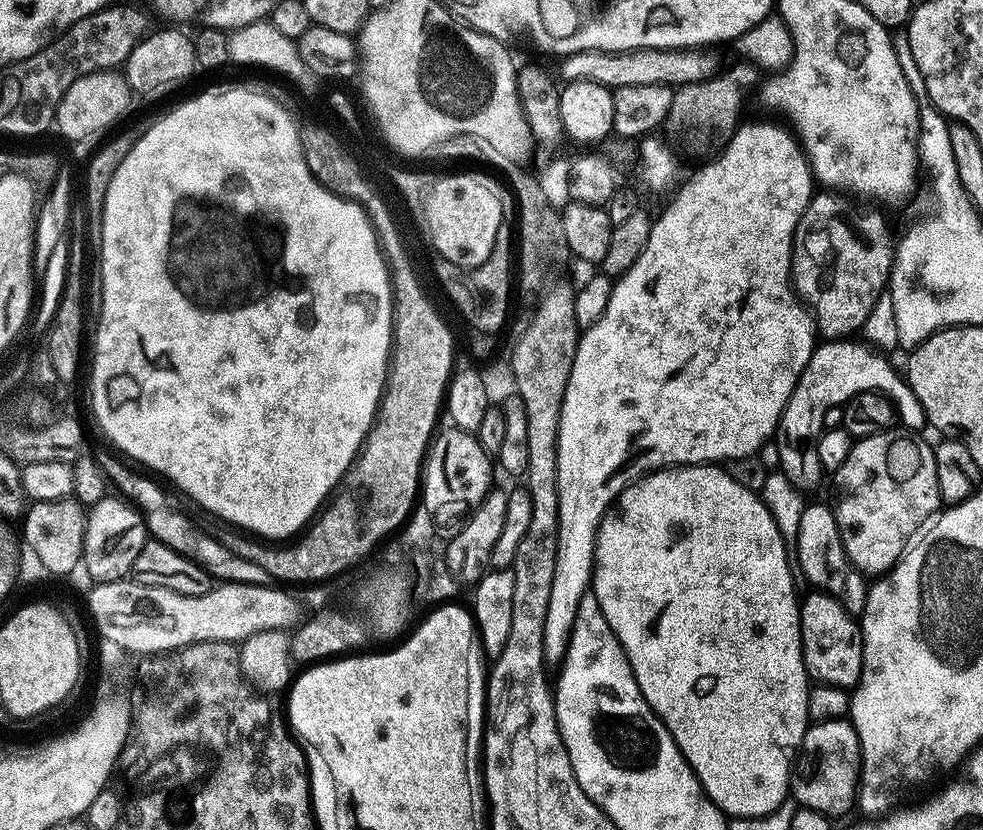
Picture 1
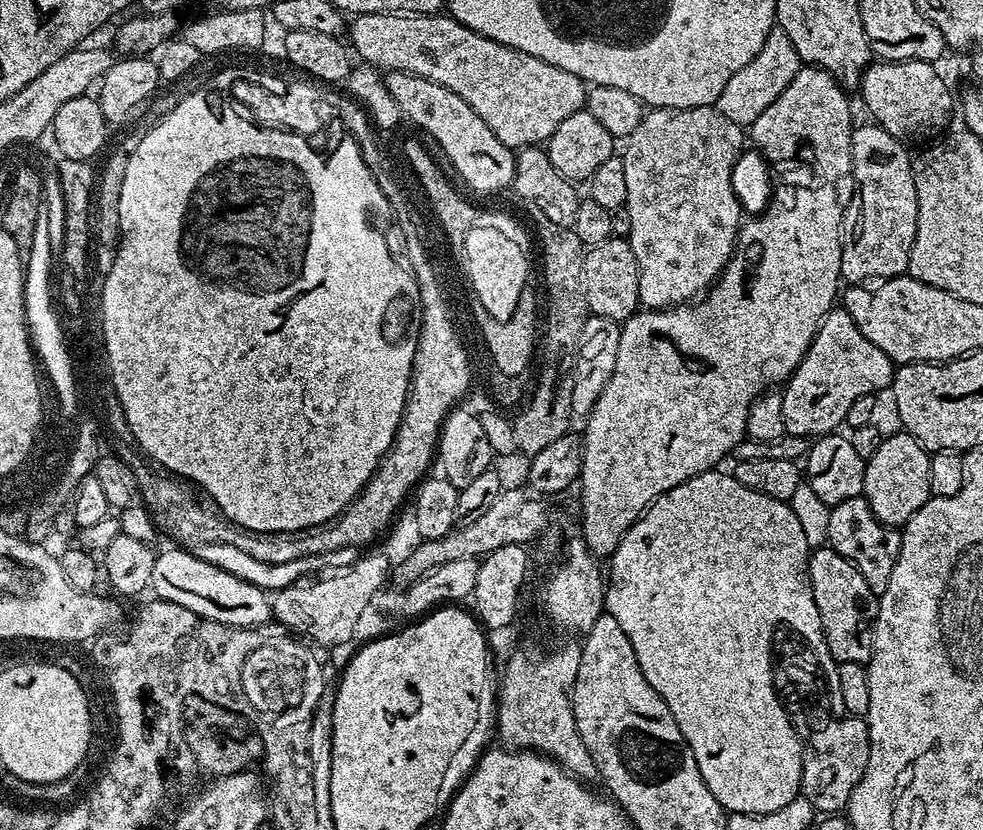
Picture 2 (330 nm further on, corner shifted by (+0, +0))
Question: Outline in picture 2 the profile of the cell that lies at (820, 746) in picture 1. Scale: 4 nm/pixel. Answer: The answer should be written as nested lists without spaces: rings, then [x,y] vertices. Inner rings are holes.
[[[841,715],[841,720],[832,720],[825,728],[820,728],[812,737],[807,737],[803,745],[804,761],[802,762],[802,782],[800,790],[810,802],[813,810],[820,814],[840,814],[847,809],[850,798],[870,762],[870,730],[867,719],[863,716]]]

